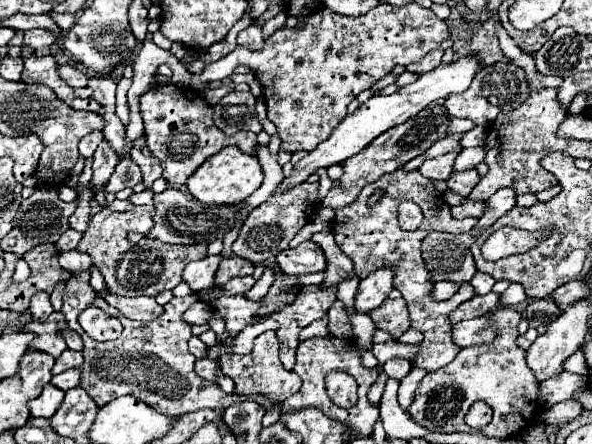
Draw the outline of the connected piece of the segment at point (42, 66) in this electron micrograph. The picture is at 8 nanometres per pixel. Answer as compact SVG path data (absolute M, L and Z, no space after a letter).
M31 55L25 61L21 81L23 83L43 83L43 85L51 87L55 91L55 95L75 111L95 111L95 113L101 111L101 105L95 99L83 99L81 101L73 95L73 89L67 83L63 83L61 77L57 75L57 63L53 59Z

